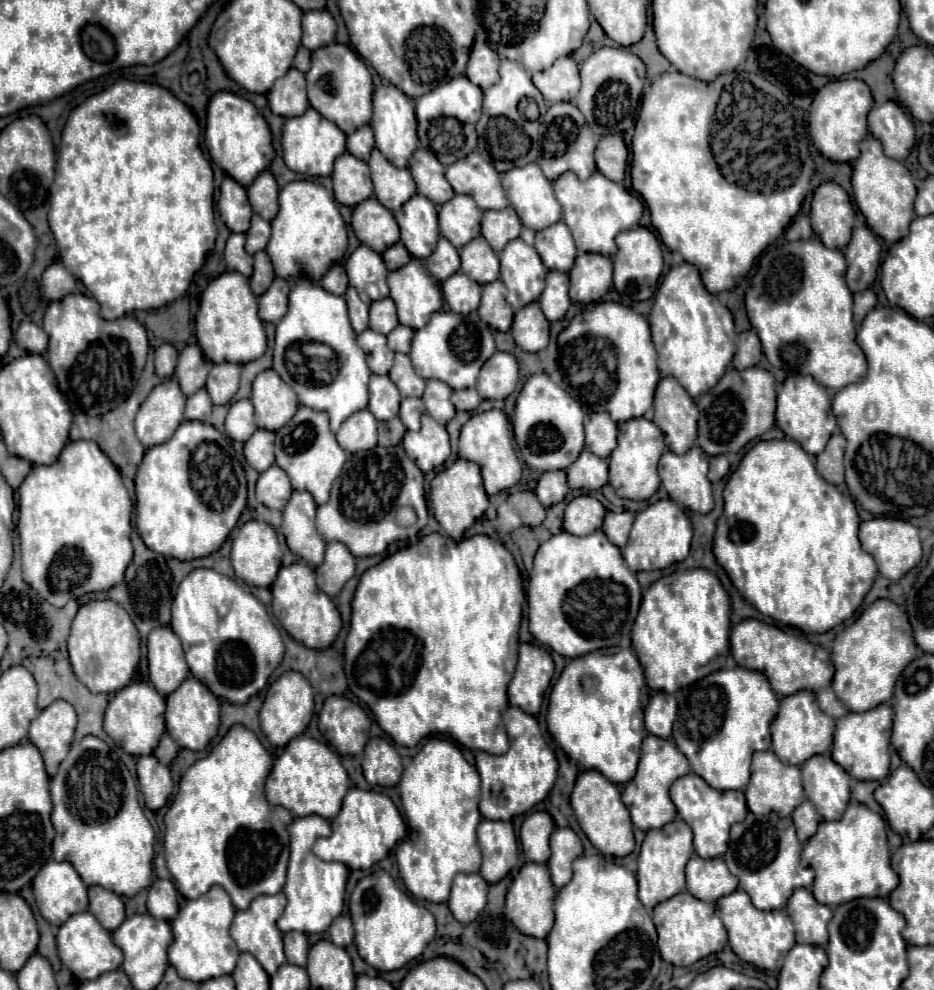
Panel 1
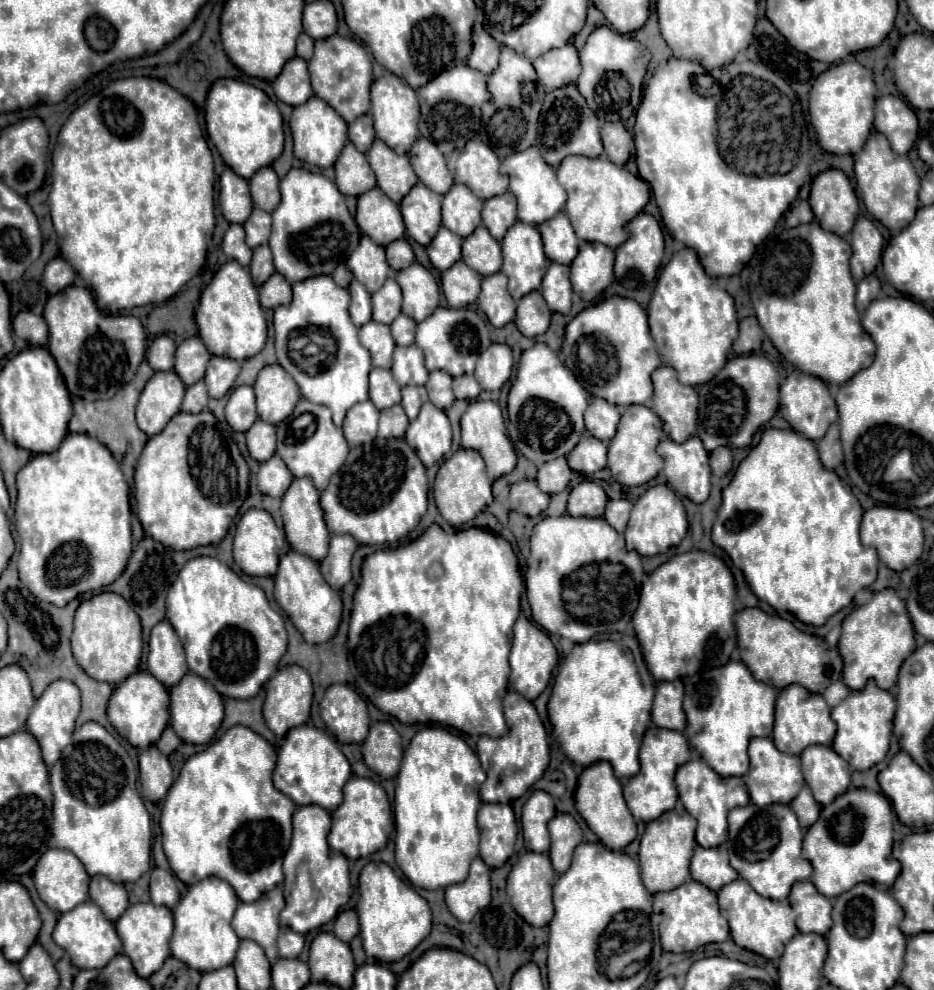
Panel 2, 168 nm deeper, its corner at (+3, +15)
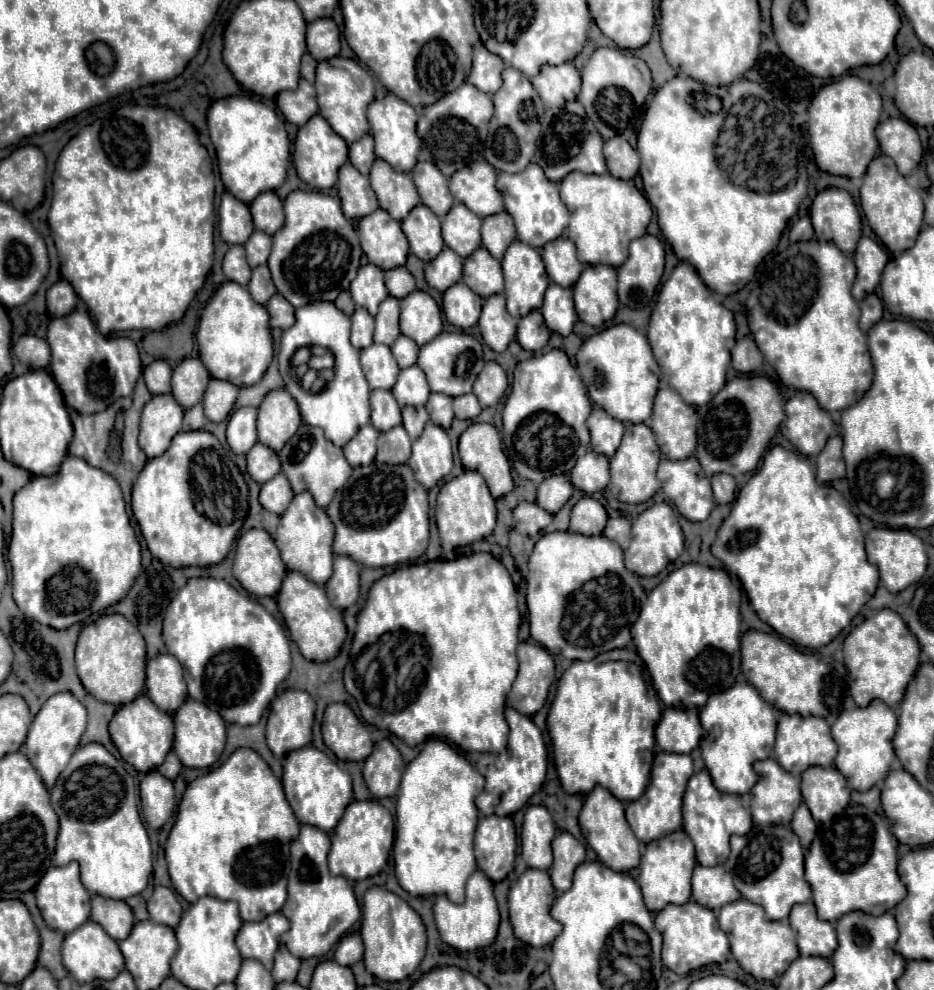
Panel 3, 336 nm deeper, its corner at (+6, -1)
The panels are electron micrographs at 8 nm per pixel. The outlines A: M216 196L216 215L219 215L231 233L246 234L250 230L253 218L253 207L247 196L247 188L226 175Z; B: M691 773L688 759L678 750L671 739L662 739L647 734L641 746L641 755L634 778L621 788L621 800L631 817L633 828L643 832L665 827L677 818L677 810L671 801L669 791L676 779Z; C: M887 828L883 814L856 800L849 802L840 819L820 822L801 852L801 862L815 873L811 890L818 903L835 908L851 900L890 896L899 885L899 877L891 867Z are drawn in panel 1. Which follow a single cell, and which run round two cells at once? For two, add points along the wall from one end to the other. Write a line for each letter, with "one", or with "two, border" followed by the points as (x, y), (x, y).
A: one
B: one
C: one

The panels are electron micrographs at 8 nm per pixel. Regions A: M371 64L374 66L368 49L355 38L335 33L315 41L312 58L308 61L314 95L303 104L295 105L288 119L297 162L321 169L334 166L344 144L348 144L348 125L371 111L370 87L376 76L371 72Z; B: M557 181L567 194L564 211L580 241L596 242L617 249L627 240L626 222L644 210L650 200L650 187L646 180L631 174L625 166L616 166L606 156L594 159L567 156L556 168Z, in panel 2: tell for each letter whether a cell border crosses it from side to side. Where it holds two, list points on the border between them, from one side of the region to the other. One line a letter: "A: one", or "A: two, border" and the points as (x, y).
A: two, border (314, 95), (316, 94), (325, 100), (346, 121), (347, 125)
B: one

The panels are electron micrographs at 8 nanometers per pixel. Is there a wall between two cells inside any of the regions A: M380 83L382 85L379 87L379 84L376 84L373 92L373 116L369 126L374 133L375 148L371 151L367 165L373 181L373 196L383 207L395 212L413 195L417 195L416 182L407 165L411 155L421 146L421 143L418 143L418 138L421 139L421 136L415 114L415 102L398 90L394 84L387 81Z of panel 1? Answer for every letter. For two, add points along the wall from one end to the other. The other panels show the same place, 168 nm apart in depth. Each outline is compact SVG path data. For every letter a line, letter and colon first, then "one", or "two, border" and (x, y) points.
A: two, border (375, 148), (396, 166), (406, 168)

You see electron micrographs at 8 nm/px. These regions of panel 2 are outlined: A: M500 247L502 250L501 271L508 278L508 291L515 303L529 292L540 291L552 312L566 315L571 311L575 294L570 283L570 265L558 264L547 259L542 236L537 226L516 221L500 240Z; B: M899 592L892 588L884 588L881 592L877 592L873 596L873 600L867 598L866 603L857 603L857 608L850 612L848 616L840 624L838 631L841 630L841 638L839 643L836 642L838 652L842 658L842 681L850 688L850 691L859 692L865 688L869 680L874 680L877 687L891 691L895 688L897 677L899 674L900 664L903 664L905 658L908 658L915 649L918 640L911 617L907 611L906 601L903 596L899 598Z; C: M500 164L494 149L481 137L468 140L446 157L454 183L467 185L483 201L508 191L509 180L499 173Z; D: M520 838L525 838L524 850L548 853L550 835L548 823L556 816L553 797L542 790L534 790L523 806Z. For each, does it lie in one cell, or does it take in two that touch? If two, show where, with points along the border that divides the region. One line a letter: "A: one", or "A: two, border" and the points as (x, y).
A: two, border (550, 261), (539, 284), (540, 290)
B: one
C: one
D: one

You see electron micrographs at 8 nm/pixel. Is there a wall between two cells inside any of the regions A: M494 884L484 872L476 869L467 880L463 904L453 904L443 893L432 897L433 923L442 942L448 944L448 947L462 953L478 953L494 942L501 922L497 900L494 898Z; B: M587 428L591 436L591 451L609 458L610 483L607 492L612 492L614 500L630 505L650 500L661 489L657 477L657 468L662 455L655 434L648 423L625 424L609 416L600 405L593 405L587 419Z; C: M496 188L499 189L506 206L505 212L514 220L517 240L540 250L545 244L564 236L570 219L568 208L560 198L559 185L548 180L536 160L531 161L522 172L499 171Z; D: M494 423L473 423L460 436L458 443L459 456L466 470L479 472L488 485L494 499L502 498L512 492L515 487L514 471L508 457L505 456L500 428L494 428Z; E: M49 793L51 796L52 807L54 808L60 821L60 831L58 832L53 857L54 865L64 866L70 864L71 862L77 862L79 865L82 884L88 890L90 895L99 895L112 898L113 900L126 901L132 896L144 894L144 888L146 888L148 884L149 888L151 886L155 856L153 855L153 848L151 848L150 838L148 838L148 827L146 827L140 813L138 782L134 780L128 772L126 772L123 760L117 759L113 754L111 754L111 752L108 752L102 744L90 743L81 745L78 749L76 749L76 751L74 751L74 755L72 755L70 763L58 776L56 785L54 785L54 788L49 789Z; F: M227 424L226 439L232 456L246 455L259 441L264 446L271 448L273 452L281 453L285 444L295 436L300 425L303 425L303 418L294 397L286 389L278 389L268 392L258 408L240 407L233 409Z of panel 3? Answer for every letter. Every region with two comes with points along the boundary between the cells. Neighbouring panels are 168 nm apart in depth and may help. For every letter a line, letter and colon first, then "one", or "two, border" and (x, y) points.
A: one
B: two, border (626, 424), (620, 443), (610, 459)
C: one
D: one
E: one
F: two, border (257, 408), (256, 430), (259, 440)

